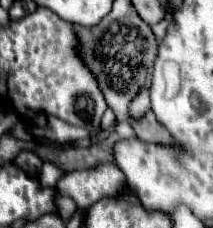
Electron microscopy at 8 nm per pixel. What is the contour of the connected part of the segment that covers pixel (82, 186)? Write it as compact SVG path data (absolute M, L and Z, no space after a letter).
M98 164L92 170L80 170L62 176L56 184L56 190L64 196L70 196L76 206L90 208L100 198L122 192L124 186L126 178L118 166Z

